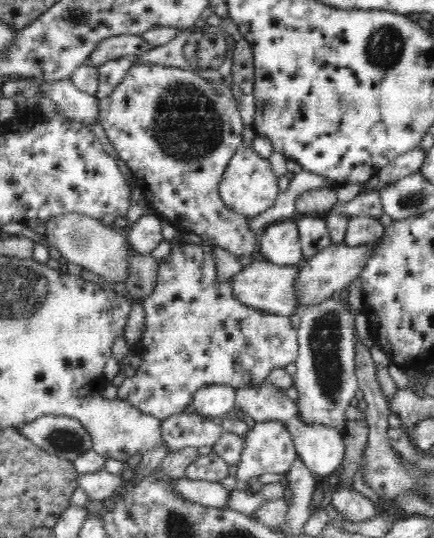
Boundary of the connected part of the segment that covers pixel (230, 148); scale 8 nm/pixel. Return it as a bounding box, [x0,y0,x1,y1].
[99,64,256,258]

